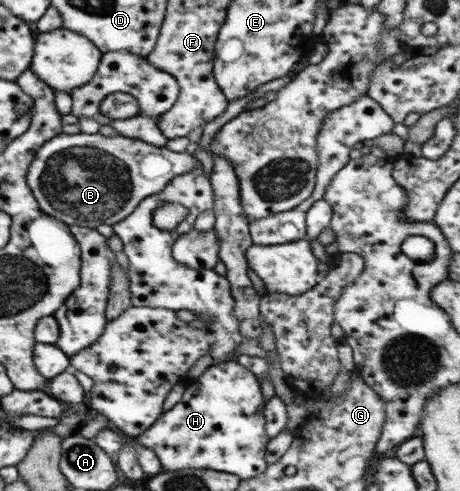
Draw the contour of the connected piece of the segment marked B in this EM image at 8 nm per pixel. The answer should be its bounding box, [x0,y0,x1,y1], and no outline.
[25,132,199,228]

